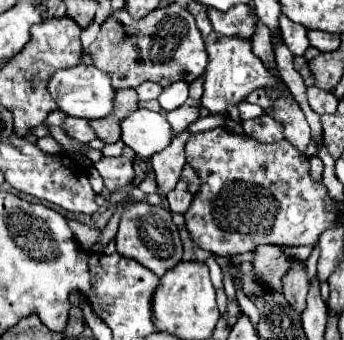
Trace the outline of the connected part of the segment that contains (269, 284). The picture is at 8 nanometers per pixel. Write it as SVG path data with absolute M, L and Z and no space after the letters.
M264 244L254 248L254 274L258 284L264 286L262 294L266 292L280 292L282 294L282 276L292 270L292 264L300 262L296 256L286 254L286 246Z

